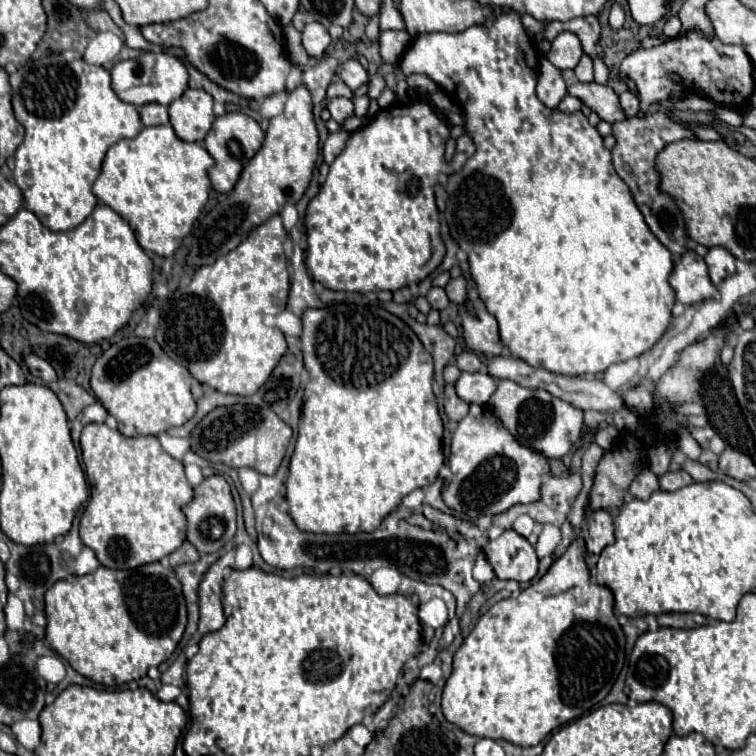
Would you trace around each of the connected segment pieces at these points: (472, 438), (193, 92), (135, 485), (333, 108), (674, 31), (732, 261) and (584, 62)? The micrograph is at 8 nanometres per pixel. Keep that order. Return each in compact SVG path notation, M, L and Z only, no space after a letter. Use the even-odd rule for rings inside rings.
M472 404L470 412L458 422L452 434L448 466L452 478L442 488L444 504L456 514L478 520L482 514L502 514L514 504L532 504L540 500L542 476L550 472L548 458L516 442L486 406Z
M188 88L178 100L168 106L170 124L186 142L202 142L212 126L212 96L206 90Z
M88 424L88 426L84 426L82 436L80 436L80 448L82 448L84 466L86 466L86 478L88 478L88 484L90 484L90 502L88 502L88 506L84 510L84 516L80 520L80 538L82 538L84 546L88 546L88 548L92 548L96 552L100 564L106 566L106 568L112 568L112 570L132 570L132 568L138 568L138 566L144 566L144 564L158 562L164 556L172 554L176 548L180 548L180 544L186 540L186 516L182 514L182 506L188 504L192 500L192 496L194 496L194 490L192 490L192 486L188 484L188 480L184 476L182 462L178 462L170 454L166 454L156 436L128 438L122 432L108 428L106 424Z
M332 98L328 104L328 110L332 114L332 118L342 124L346 118L354 116L354 102L350 98Z
M668 16L666 22L664 22L664 30L662 30L662 34L668 36L668 38L676 38L676 36L680 34L680 28L682 28L680 18L678 18L678 16Z
M710 248L704 260L708 264L710 280L714 282L714 286L722 284L724 278L736 274L736 258L724 248Z
M586 54L582 56L580 64L574 68L574 74L580 82L590 82L592 80L592 60Z

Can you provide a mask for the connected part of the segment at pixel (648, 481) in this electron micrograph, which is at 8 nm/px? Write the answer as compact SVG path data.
M646 468L646 470L642 470L642 472L636 476L636 480L630 484L630 490L628 490L628 492L630 492L634 498L648 500L648 496L652 496L656 490L660 490L658 478L656 478L654 472L650 472L650 470Z

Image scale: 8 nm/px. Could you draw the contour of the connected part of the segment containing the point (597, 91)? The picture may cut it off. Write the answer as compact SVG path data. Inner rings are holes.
M576 82L576 84L568 86L568 94L578 96L588 108L592 108L602 120L606 120L610 124L628 118L624 114L624 110L620 108L618 94L610 86L602 86L596 82L590 82L590 84Z

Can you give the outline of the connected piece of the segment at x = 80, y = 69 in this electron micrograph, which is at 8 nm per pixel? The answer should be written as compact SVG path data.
M50 54L18 68L10 76L10 86L14 116L26 130L24 142L14 154L16 166L12 172L24 196L24 208L34 212L36 218L54 232L72 230L90 216L98 202L92 194L92 184L100 174L108 148L122 138L134 138L142 130L138 108L116 96L106 68L92 66L82 58L68 60L62 54Z

